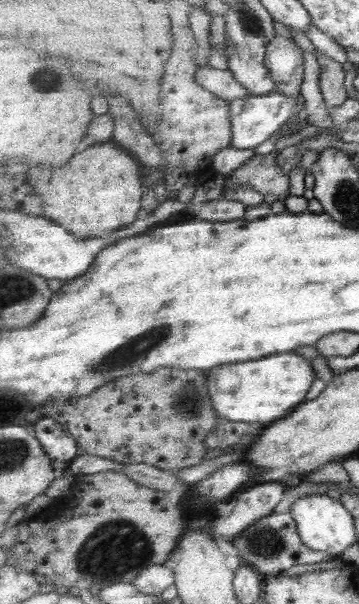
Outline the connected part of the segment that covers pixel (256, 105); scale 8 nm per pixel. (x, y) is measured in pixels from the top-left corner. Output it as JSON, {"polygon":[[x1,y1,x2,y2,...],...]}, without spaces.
{"polygon":[[278,91,262,96,246,97,230,101,232,108,232,124,234,124,234,141,232,145,236,149,258,149,262,143,270,141,274,133,278,133,286,125,296,112,305,111,308,101,302,95,300,99,288,97]]}

